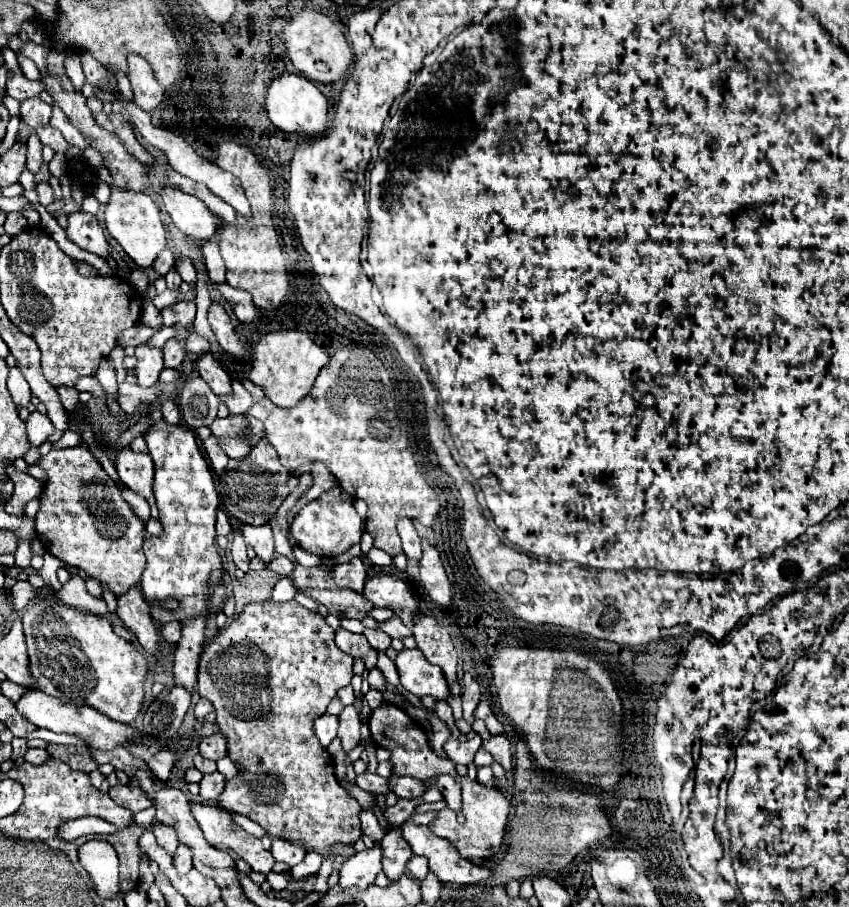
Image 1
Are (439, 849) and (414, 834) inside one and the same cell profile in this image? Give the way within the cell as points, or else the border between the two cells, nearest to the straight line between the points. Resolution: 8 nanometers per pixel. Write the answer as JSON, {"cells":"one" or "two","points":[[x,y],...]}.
{"cells":"one","points":[[427,845]]}

